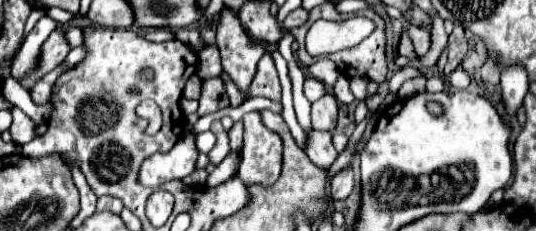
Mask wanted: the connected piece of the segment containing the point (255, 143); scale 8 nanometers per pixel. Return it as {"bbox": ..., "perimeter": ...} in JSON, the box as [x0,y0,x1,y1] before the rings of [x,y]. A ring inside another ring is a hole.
{"bbox":[237,112,281,186],"perimeter":[[[259,112],[245,114],[243,124],[245,138],[237,176],[243,184],[271,186],[281,172],[281,140],[263,126]]]}

